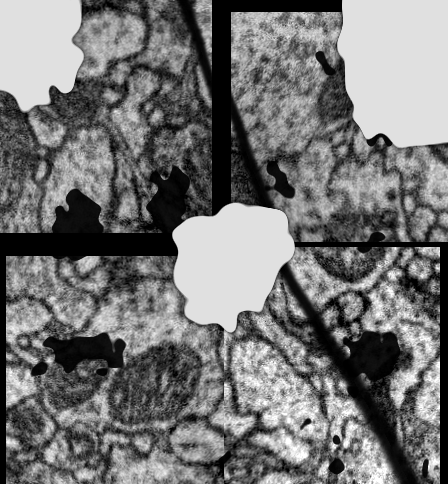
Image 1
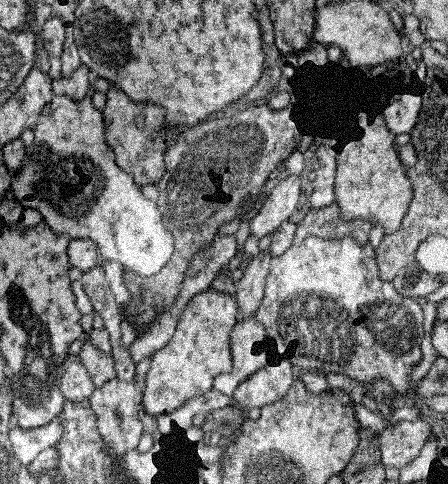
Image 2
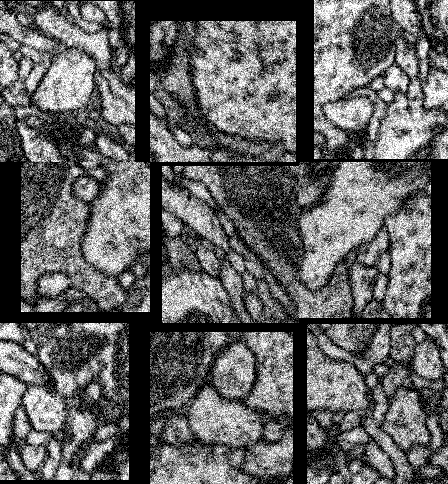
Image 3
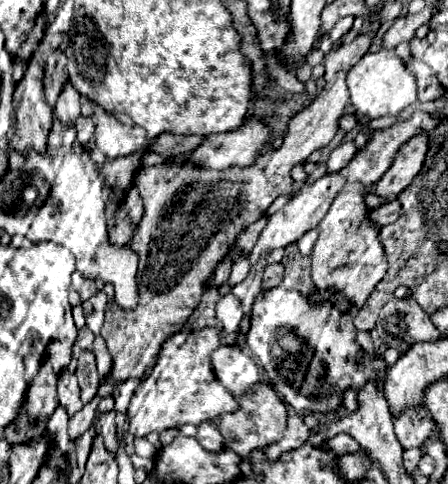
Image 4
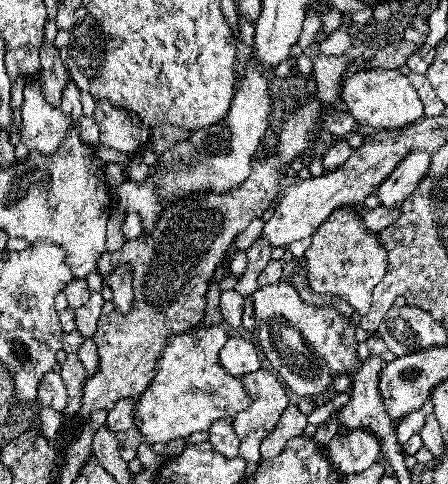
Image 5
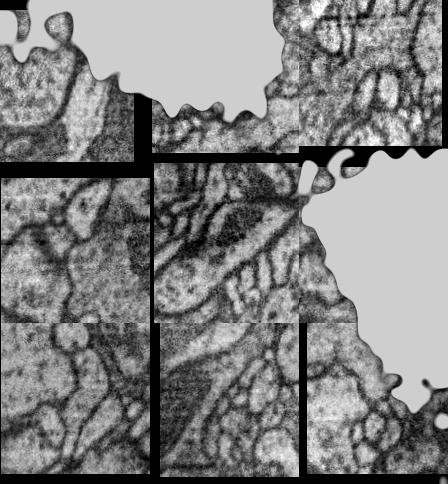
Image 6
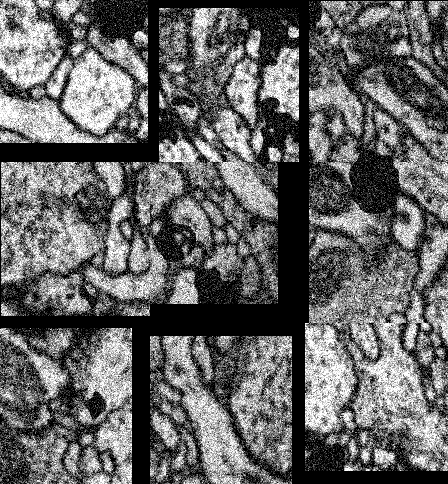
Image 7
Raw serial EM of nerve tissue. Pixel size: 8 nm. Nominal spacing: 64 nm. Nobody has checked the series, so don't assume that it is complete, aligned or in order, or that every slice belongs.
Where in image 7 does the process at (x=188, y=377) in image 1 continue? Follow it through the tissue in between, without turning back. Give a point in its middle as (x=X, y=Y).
(x=216, y=18)

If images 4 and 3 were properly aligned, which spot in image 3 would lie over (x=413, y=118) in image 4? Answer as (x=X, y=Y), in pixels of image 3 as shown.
(x=32, y=118)

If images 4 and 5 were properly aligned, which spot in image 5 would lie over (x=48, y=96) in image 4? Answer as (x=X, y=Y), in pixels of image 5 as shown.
(x=53, y=101)

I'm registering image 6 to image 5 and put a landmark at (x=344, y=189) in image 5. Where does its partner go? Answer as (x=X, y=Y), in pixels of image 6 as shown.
(x=35, y=198)

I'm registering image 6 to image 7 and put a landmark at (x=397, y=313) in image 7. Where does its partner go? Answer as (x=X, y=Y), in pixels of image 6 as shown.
(x=87, y=312)

